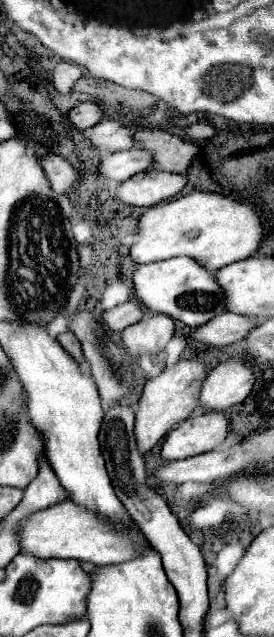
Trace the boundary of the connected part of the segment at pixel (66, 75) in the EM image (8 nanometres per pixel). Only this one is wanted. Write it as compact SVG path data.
M58 63L52 69L52 77L50 83L52 87L60 93L60 95L68 95L74 87L74 83L84 75L84 69L74 65L74 63Z

